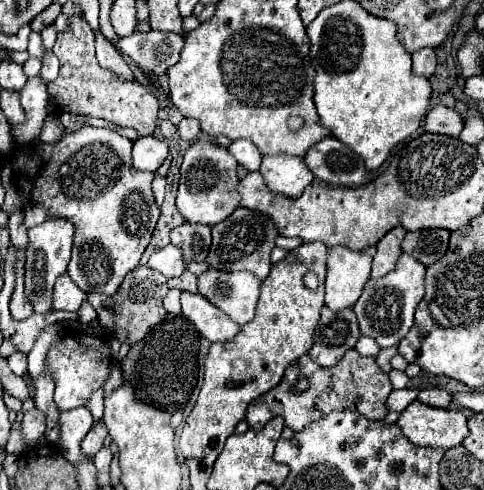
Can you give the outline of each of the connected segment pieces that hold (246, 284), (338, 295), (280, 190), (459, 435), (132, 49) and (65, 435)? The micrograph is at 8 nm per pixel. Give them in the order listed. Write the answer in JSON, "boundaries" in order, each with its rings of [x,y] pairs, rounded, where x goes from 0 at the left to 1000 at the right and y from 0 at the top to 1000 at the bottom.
{"boundaries":[[[[430,549],[409,565],[409,598],[455,627],[492,663],[521,655],[529,610],[537,602],[533,586],[537,569],[512,553],[463,557]]],[[[686,504],[674,561],[674,627],[702,635],[727,627],[764,569],[769,524],[719,504]]],[[[550,316],[537,337],[537,353],[554,386],[587,402],[620,402],[624,390],[645,373],[649,357],[628,337],[624,320],[599,316]]],[[[851,818],[826,847],[822,867],[864,912],[942,912],[967,888],[963,847],[942,835],[888,831]]],[[[312,61],[304,67],[277,65],[244,80],[238,96],[267,116],[302,149],[343,149],[351,133],[368,124],[380,80],[351,65]]],[[[157,831],[149,839],[124,843],[124,920],[149,945],[161,949],[174,941],[174,924],[165,916],[165,900],[186,880],[194,855],[178,831]]]]}

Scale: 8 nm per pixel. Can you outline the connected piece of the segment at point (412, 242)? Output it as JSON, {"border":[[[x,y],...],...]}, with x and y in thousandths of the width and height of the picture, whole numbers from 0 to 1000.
{"border":[[[868,467],[839,476],[831,492],[831,508],[860,524],[872,541],[901,537],[926,508],[926,467]]]}

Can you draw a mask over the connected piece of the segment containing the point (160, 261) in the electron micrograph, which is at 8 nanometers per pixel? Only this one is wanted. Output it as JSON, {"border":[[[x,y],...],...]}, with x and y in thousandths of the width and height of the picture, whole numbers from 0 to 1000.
{"border":[[[351,496],[310,524],[310,545],[343,565],[364,565],[384,553],[384,529],[376,520],[376,508]]]}

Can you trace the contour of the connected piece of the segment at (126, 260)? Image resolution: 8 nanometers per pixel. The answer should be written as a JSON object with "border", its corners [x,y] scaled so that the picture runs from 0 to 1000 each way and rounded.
{"border":[[[169,251],[169,259],[157,267],[132,263],[132,276],[112,296],[91,296],[87,288],[70,288],[62,296],[37,296],[31,304],[50,310],[54,333],[50,357],[48,347],[27,351],[27,373],[41,380],[41,388],[62,410],[87,418],[103,443],[132,443],[149,451],[157,463],[149,529],[140,541],[140,561],[149,565],[149,573],[174,598],[198,594],[198,598],[236,602],[260,557],[269,557],[285,541],[302,500],[310,496],[322,451],[331,443],[331,427],[318,414],[318,398],[310,382],[318,357],[306,349],[277,345],[269,316],[273,288],[248,276],[244,267],[202,263],[182,251]]]}

